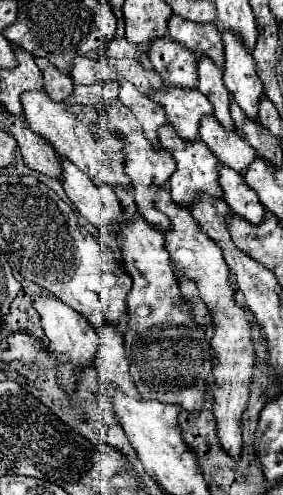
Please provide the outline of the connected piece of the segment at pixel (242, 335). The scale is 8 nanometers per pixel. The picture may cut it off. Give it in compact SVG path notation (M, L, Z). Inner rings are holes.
M168 187L158 189L156 207L164 215L168 215L168 219L172 221L172 229L166 233L166 251L170 253L174 267L198 287L200 299L208 305L208 311L212 315L214 337L210 339L210 345L216 355L216 365L212 371L212 377L214 377L212 413L216 419L220 447L230 457L238 459L242 453L242 413L246 411L250 383L252 383L252 369L256 365L252 319L236 301L236 291L230 283L230 269L228 269L226 261L222 259L220 247L200 231L198 223L190 215L190 211L172 203Z

